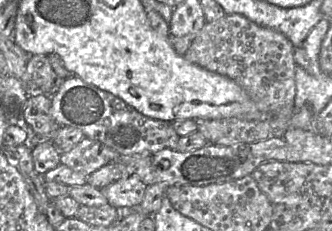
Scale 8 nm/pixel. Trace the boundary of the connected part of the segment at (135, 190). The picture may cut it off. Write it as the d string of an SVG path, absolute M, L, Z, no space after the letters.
M131 176L115 181L101 191L109 205L117 209L129 209L141 203L147 187L139 178Z

